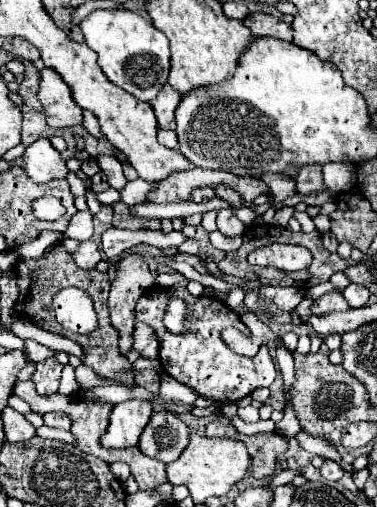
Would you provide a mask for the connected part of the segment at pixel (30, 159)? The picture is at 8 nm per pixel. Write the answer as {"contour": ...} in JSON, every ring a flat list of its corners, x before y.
{"contour":[[39,138,31,146,27,146,21,158,23,170,37,184,49,182,53,178,65,178,69,172,65,160,59,156,59,152,51,146,47,138]]}

